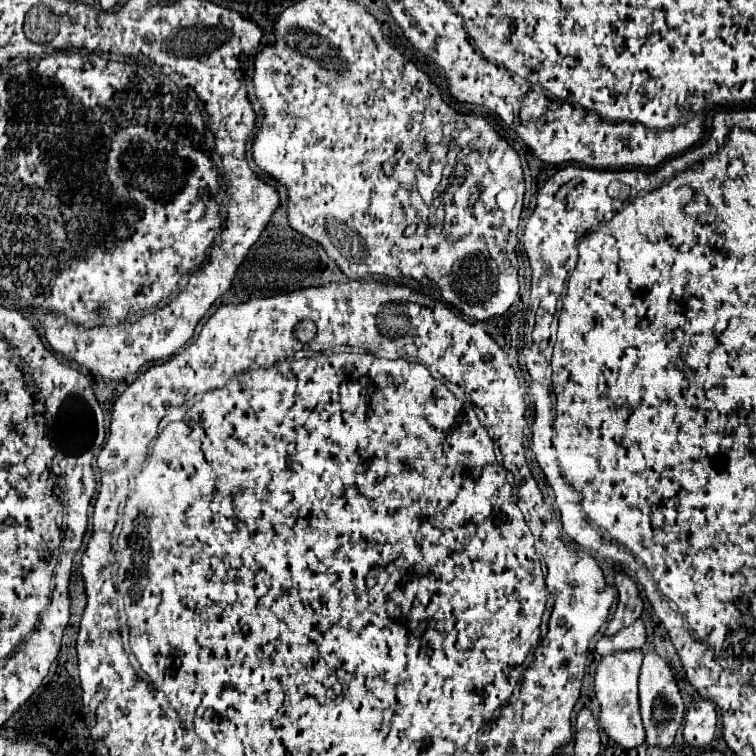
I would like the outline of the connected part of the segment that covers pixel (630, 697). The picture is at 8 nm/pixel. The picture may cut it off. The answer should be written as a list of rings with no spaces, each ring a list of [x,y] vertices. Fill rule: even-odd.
[[[623,651],[617,655],[607,655],[601,659],[594,678],[595,697],[601,705],[599,711],[599,723],[607,731],[607,735],[617,741],[623,747],[637,747],[645,741],[645,729],[641,723],[639,713],[639,695],[637,695],[637,683],[639,683],[639,669],[641,669],[643,653],[637,651]]]

